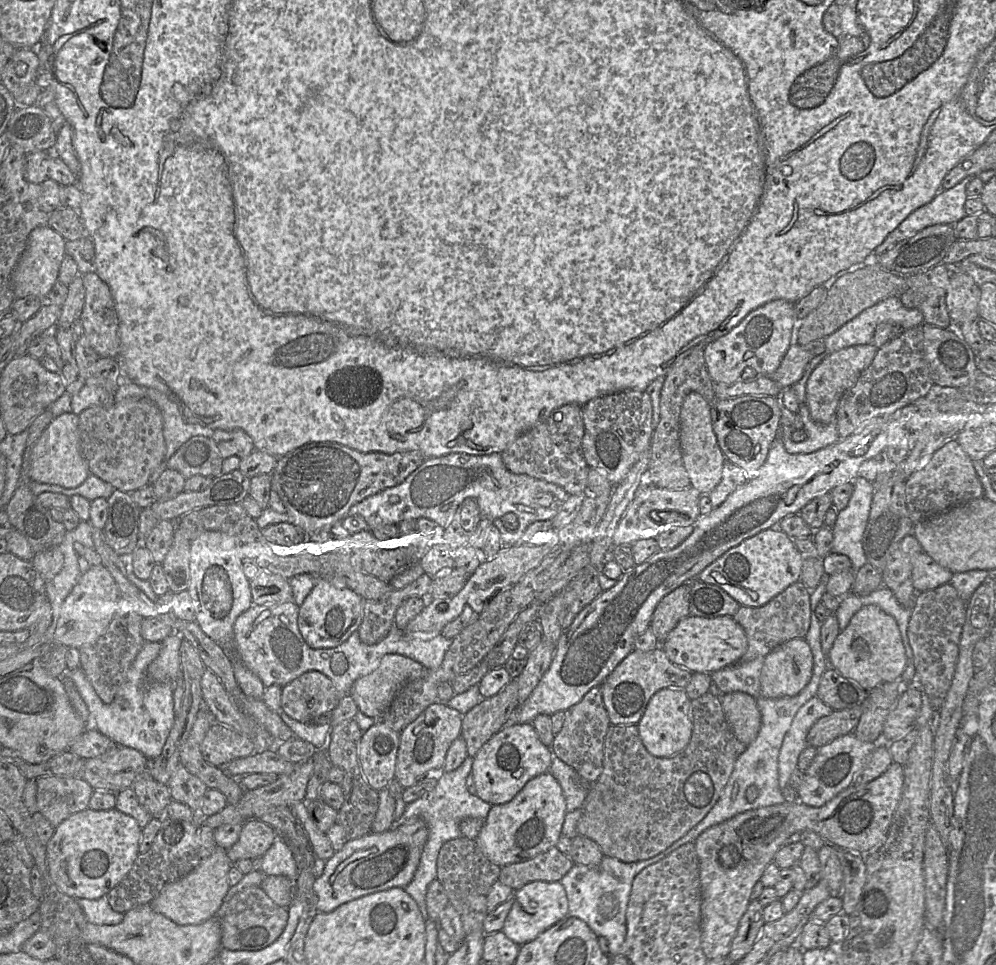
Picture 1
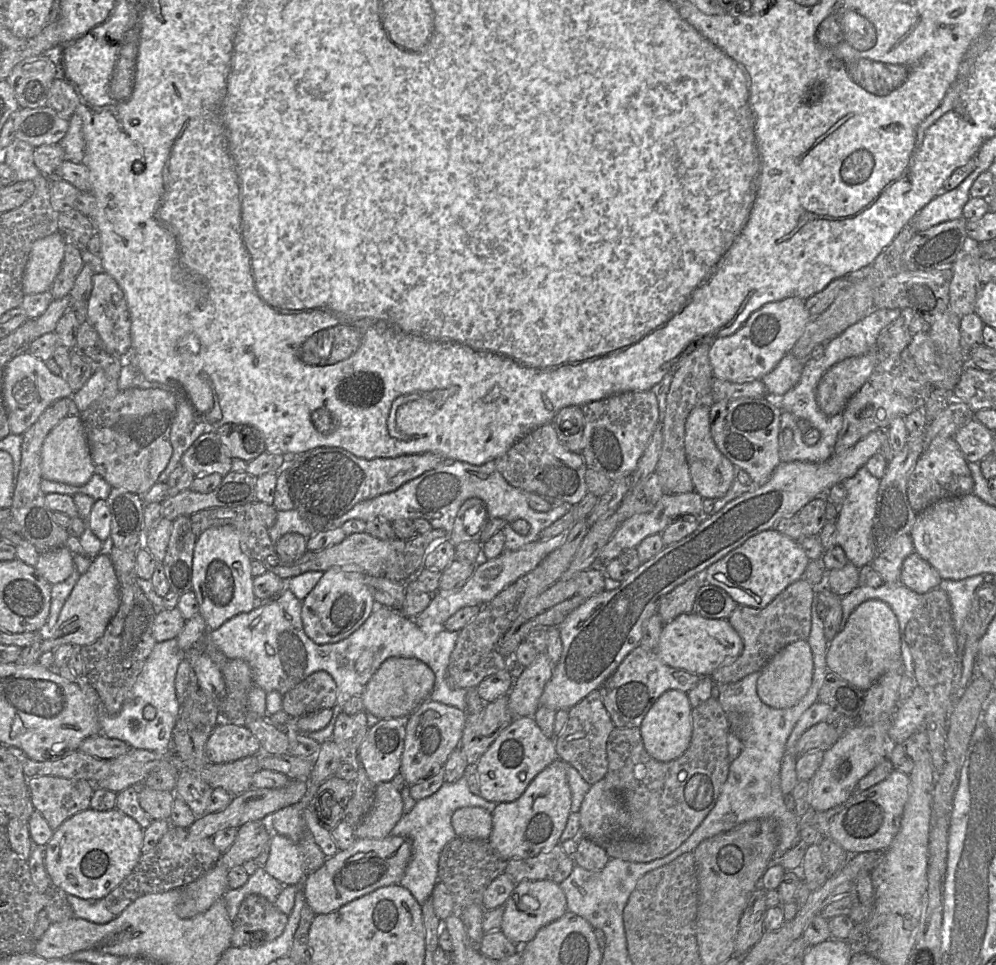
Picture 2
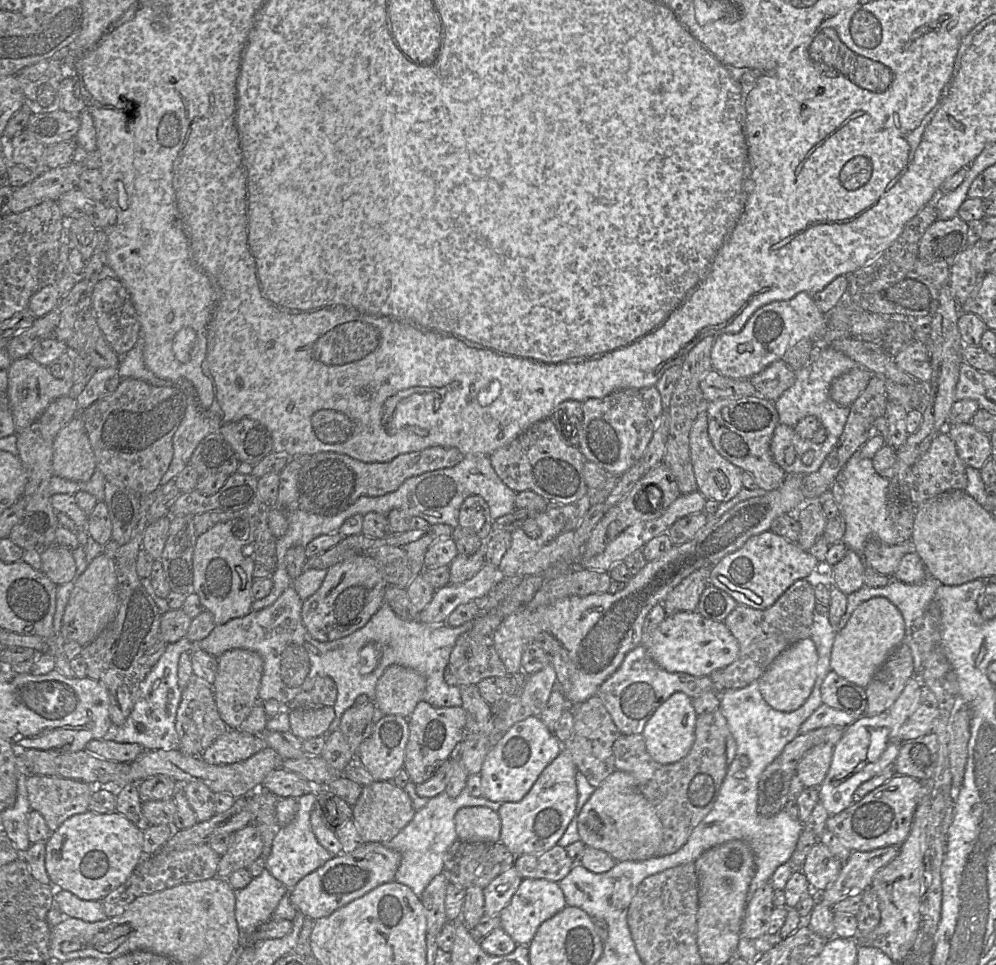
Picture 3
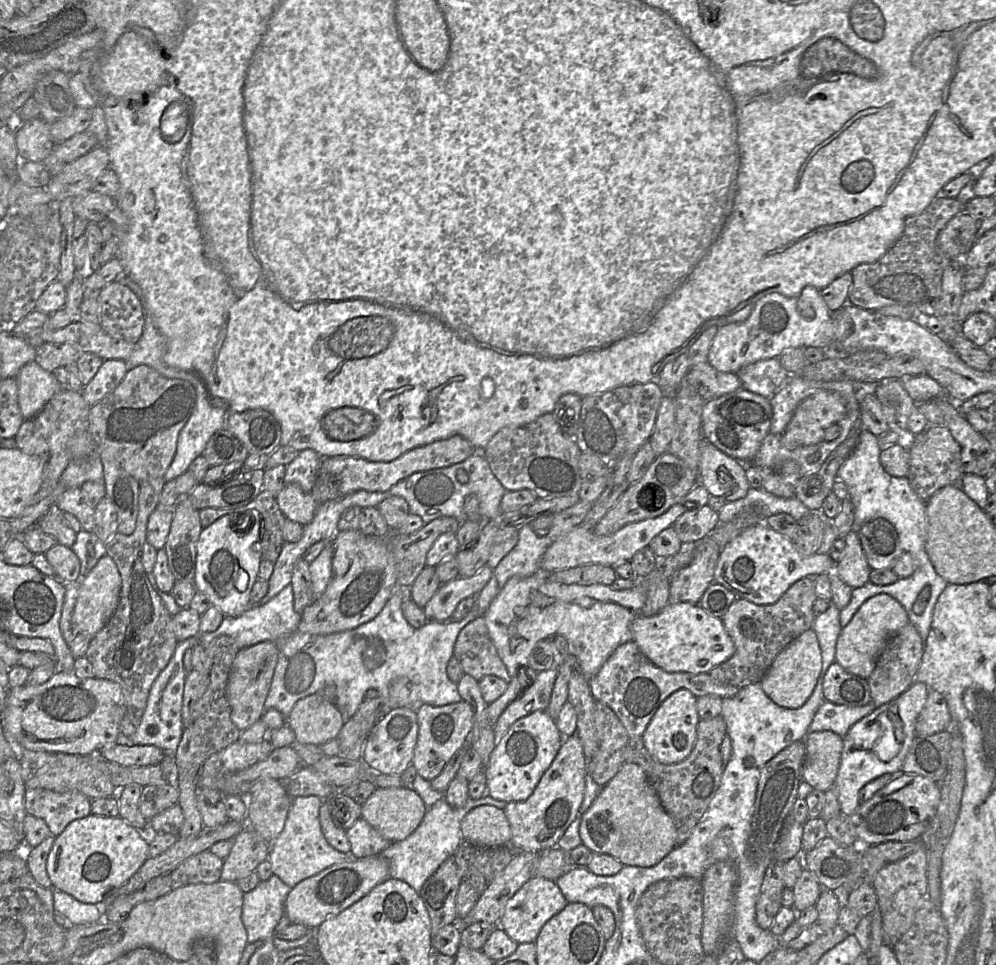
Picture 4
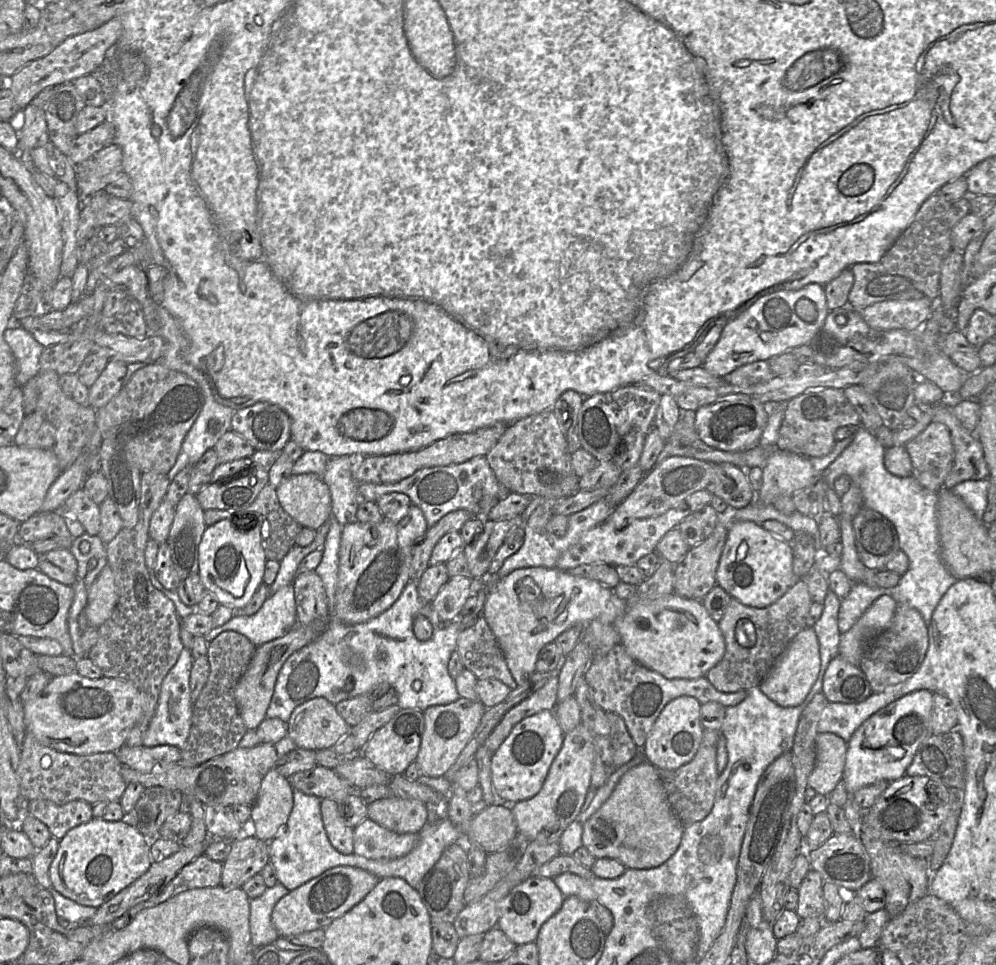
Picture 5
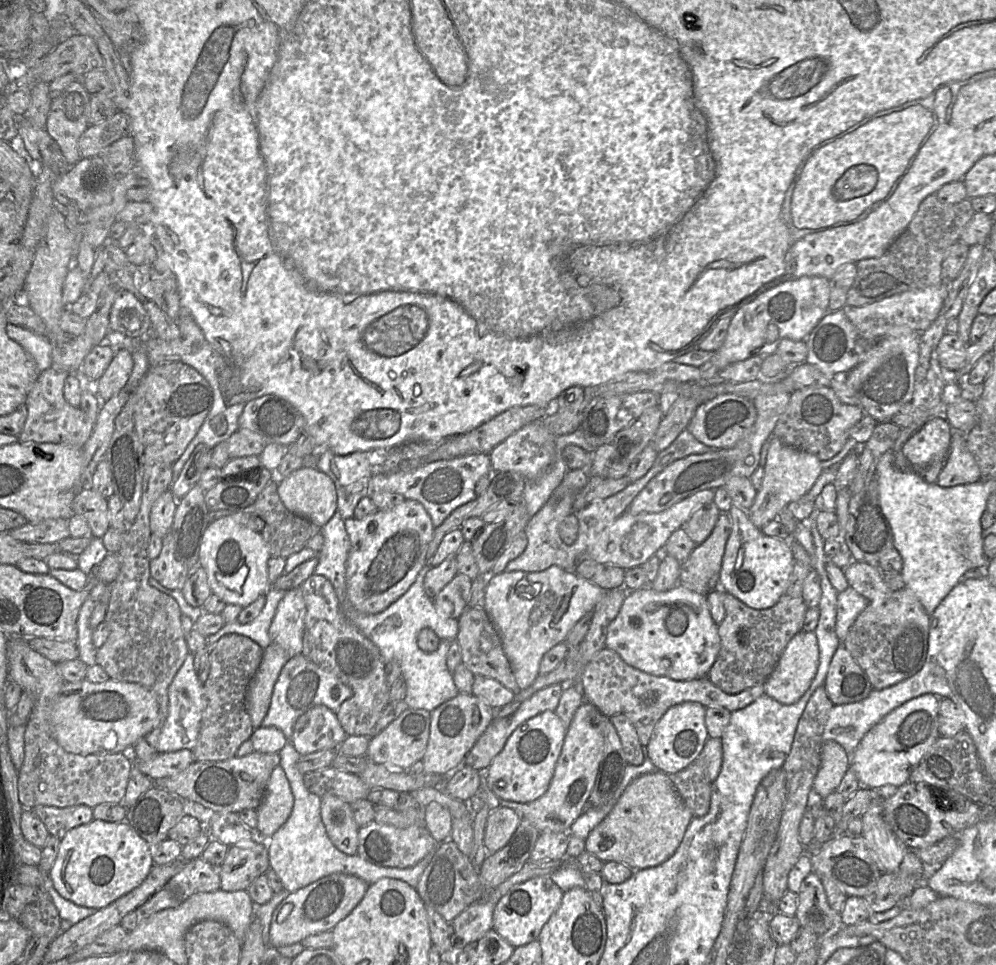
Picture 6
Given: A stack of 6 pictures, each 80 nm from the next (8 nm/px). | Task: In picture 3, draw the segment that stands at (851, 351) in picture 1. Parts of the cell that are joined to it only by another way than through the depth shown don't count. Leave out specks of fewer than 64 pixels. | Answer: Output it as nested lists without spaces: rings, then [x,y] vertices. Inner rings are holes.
[[[863,367],[854,368],[841,375],[831,384],[831,399],[839,405],[850,407],[865,390],[872,375],[871,372]]]

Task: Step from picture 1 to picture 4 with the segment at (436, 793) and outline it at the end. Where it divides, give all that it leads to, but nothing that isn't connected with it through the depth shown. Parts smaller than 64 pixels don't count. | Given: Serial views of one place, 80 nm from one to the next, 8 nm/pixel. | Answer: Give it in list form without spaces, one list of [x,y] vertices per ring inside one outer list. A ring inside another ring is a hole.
[[[485,794],[480,799],[468,798],[465,805],[452,808],[445,798],[438,800],[427,809],[419,826],[407,838],[392,842],[381,854],[390,863],[390,878],[404,881],[416,892],[420,892],[426,880],[435,873],[439,866],[454,855],[462,844],[461,821],[473,808],[480,805],[493,805],[503,809],[507,802],[497,800]]]

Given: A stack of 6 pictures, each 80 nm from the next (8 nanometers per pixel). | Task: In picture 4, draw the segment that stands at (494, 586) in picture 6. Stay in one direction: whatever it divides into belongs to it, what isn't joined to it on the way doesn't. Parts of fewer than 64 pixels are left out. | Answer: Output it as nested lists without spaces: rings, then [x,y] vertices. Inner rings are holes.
[[[539,570],[538,573],[531,575],[529,577],[512,577],[507,581],[507,583],[501,589],[499,594],[490,603],[484,615],[488,630],[490,632],[490,636],[493,640],[493,643],[497,649],[500,658],[502,659],[503,663],[507,668],[509,675],[511,677],[515,677],[518,675],[518,671],[521,667],[528,666],[528,659],[530,653],[538,641],[545,640],[546,638],[554,634],[560,634],[564,636],[567,640],[569,645],[569,654],[576,659],[576,666],[587,679],[590,679],[598,672],[598,670],[601,668],[604,662],[609,658],[609,656],[614,652],[614,650],[618,646],[632,641],[631,625],[635,618],[642,615],[642,609],[646,602],[649,581],[637,578],[637,584],[633,588],[627,590],[614,590],[611,586],[606,586],[602,584],[584,586],[578,584],[566,585],[558,582],[552,582],[547,579],[550,573],[551,572]]]

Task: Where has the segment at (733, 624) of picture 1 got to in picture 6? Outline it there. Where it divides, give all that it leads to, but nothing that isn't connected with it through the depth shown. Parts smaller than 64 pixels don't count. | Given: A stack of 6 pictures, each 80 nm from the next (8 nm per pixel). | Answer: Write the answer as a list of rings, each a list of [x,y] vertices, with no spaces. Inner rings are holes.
[[[678,584],[665,592],[644,586],[627,593],[617,616],[608,625],[605,647],[617,652],[628,665],[647,674],[686,681],[707,677],[720,651],[720,637],[706,596]]]

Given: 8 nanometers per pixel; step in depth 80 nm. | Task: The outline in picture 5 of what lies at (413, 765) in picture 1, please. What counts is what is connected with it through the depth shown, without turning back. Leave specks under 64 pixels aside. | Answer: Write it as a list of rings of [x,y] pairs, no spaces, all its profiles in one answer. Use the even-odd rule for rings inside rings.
[[[461,696],[450,704],[430,706],[421,711],[424,715],[424,731],[415,760],[421,773],[429,777],[442,777],[469,742],[485,711],[486,707],[479,700],[472,701]]]

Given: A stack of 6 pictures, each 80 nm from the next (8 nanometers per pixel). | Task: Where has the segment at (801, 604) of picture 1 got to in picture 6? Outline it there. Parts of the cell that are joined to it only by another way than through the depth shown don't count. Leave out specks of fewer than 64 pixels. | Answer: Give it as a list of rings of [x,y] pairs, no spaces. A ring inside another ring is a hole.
[[[726,592],[724,607],[726,615],[718,625],[720,651],[707,677],[723,692],[735,695],[764,684],[788,643],[801,632],[808,608],[802,596],[793,598],[784,594],[771,608],[756,610]]]

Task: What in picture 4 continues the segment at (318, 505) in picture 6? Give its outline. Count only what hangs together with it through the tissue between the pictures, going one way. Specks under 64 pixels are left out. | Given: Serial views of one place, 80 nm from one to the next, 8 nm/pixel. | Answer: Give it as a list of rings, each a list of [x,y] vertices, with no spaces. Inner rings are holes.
[[[297,484],[285,485],[276,500],[285,517],[302,526],[313,520],[318,507],[312,495],[305,493]]]

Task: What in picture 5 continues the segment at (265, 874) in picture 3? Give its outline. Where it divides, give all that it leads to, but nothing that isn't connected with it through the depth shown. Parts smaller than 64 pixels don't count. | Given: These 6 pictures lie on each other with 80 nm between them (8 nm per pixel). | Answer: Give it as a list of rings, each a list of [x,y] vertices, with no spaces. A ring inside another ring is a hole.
[[[277,882],[273,887],[268,887],[261,896],[250,899],[249,924],[253,949],[273,944],[279,937],[271,916],[275,905],[288,893],[282,884]]]

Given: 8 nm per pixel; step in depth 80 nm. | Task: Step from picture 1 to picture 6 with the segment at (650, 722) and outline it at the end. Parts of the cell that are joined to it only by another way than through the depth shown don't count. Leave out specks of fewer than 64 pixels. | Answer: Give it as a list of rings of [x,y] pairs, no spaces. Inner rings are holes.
[[[683,702],[670,707],[660,718],[646,747],[650,760],[659,771],[674,774],[698,758],[709,738],[705,714],[706,708],[700,703]]]

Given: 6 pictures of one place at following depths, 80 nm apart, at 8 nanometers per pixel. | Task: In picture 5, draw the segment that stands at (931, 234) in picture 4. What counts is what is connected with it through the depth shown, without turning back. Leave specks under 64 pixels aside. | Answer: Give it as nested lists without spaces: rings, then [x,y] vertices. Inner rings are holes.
[[[938,193],[928,197],[920,206],[911,224],[880,260],[857,263],[851,267],[854,283],[848,302],[855,309],[863,309],[889,300],[911,300],[923,297],[933,301],[938,299],[941,266],[952,250],[952,230],[969,213],[969,197],[945,200]]]

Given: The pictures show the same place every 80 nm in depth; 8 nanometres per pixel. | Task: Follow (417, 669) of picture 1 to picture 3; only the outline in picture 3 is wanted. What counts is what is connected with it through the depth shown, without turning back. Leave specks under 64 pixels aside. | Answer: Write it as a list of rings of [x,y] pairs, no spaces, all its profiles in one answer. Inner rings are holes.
[[[389,666],[378,679],[374,701],[384,715],[400,715],[409,718],[417,704],[423,700],[425,678],[415,670],[401,666]]]

